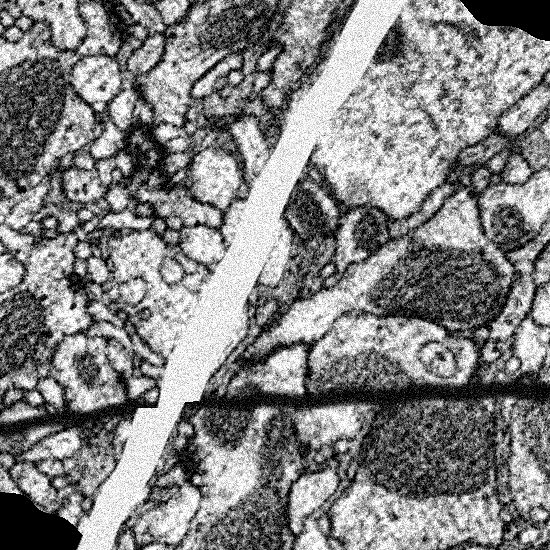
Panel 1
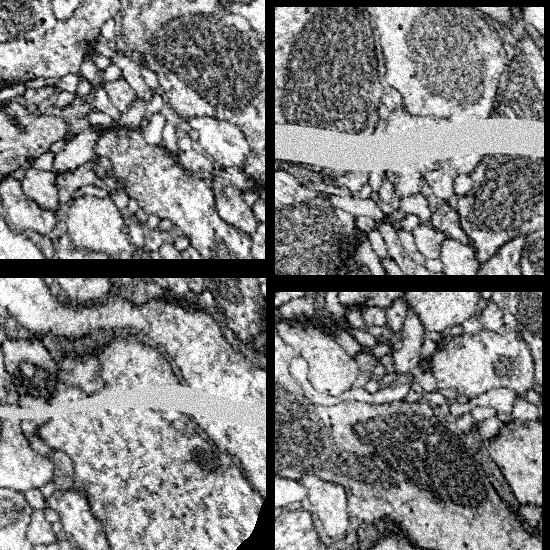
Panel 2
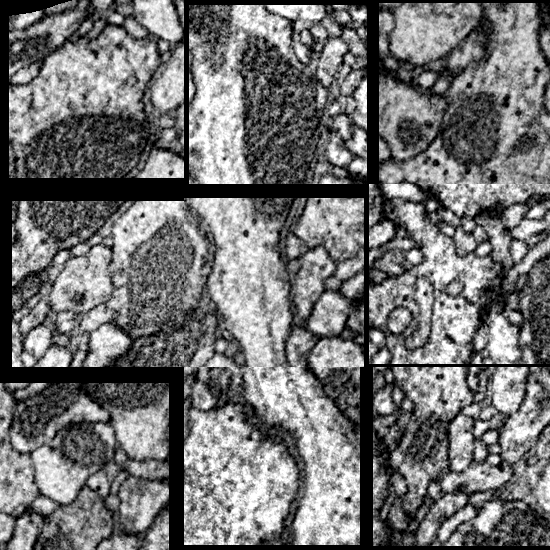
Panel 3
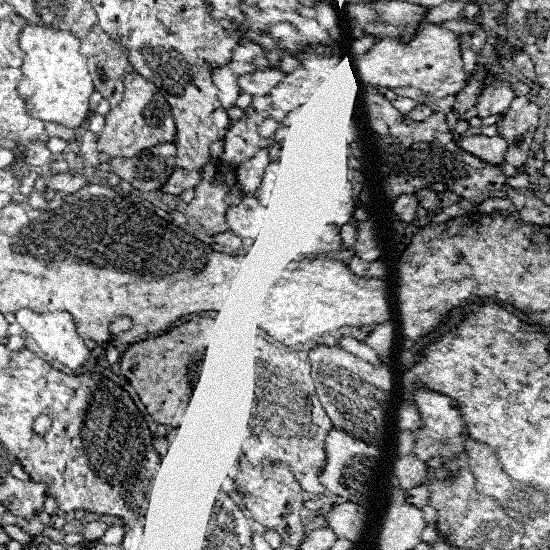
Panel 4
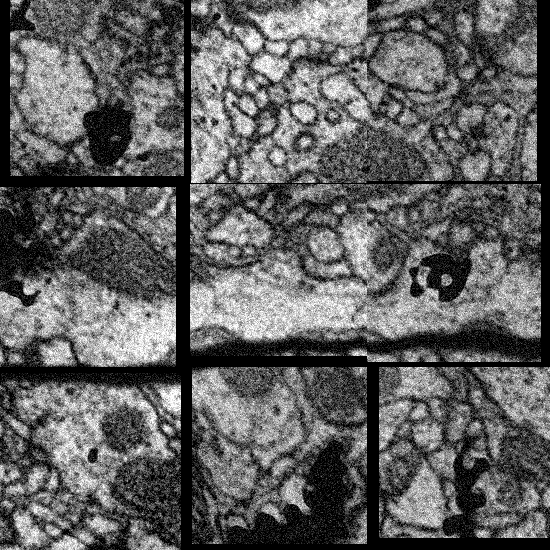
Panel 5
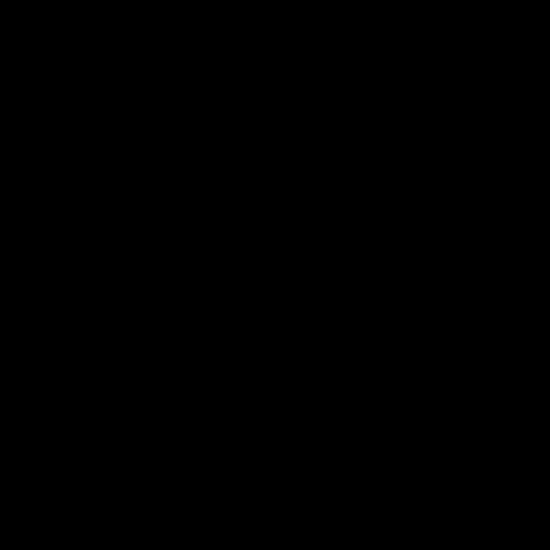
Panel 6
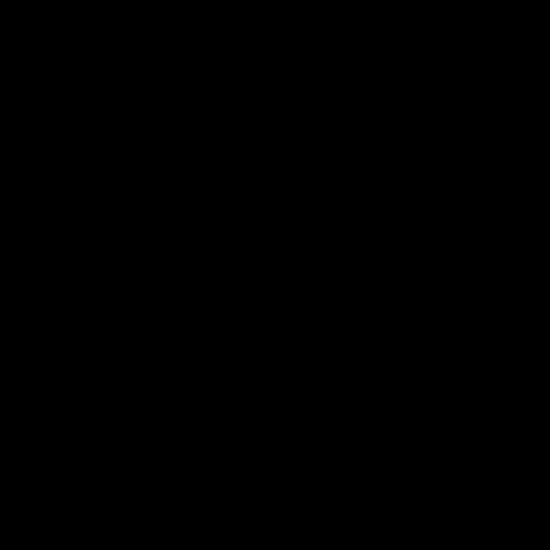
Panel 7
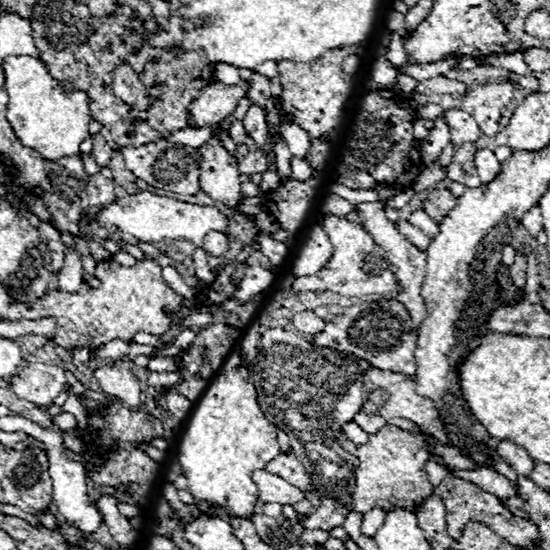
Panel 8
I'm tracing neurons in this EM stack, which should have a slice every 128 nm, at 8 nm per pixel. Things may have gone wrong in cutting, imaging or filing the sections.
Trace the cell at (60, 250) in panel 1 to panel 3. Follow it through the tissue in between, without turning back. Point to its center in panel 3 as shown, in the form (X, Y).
(497, 154)

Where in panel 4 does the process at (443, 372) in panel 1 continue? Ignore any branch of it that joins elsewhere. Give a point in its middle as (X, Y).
(273, 497)

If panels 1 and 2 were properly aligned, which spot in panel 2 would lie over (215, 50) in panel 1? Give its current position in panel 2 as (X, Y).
(216, 284)

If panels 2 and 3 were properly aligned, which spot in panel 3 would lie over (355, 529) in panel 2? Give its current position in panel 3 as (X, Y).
(175, 115)

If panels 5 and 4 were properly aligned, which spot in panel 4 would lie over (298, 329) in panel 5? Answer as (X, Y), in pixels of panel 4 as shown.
(318, 324)

